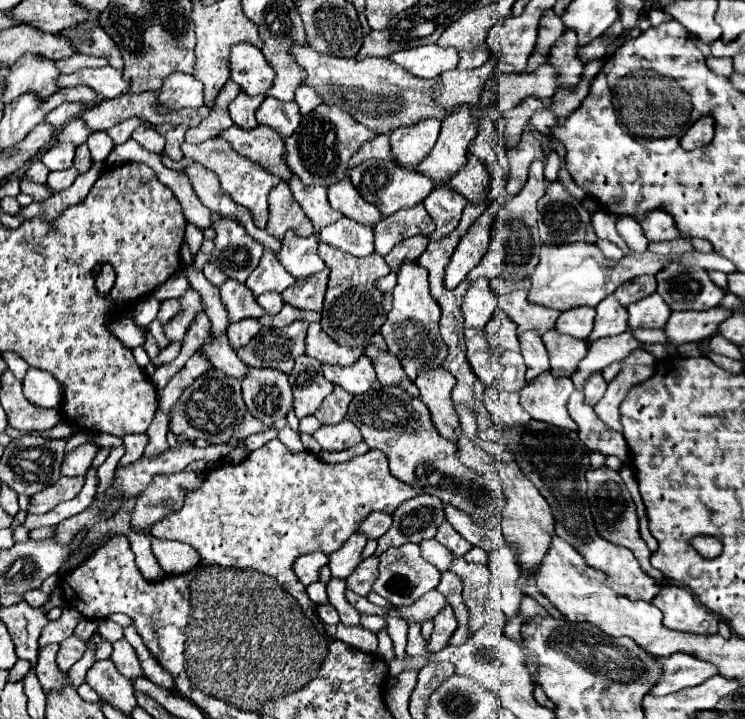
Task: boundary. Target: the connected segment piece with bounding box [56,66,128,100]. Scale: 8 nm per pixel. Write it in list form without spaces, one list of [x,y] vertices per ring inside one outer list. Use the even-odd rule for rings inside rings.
[[[104,66],[104,68],[96,68],[96,70],[94,68],[84,68],[84,70],[74,72],[70,76],[60,74],[56,78],[56,86],[60,90],[70,88],[70,86],[80,86],[80,84],[92,88],[104,100],[116,98],[116,96],[120,96],[122,92],[128,90],[128,82],[124,82],[122,72],[112,70],[112,66]]]

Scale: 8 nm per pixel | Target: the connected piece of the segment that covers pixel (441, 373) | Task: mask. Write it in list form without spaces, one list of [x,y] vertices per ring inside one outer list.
[[[442,368],[432,370],[432,372],[422,370],[414,384],[418,386],[420,400],[428,406],[428,410],[432,414],[432,422],[434,422],[436,430],[440,432],[440,436],[456,442],[458,438],[456,438],[454,430],[460,426],[460,420],[458,420],[458,414],[450,400],[450,392],[456,386],[454,376]]]

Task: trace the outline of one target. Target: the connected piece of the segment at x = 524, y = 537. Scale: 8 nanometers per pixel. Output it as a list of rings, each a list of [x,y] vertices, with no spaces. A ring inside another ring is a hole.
[[[518,478],[514,482],[514,486],[502,486],[504,488],[504,496],[506,496],[506,506],[504,506],[504,520],[502,520],[502,532],[506,536],[506,540],[512,546],[520,548],[520,556],[518,556],[518,564],[520,564],[520,578],[518,578],[518,588],[532,596],[540,606],[544,606],[548,610],[548,614],[552,618],[564,618],[564,614],[560,614],[560,610],[556,610],[556,606],[538,590],[536,582],[532,580],[536,574],[536,568],[540,566],[544,554],[550,548],[550,540],[554,536],[554,518],[550,512],[548,502],[542,498],[542,494],[538,492],[538,488],[528,482],[526,478]]]

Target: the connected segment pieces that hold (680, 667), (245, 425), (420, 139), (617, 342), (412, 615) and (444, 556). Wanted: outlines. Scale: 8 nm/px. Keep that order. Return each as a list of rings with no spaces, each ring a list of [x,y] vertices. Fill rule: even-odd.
[[[680,652],[668,658],[658,658],[658,662],[662,668],[662,676],[650,688],[652,696],[664,696],[670,692],[678,692],[682,688],[698,686],[716,674],[716,668],[710,662],[704,662]]]
[[[244,414],[244,420],[242,420],[242,424],[236,428],[236,434],[228,440],[228,444],[230,446],[236,446],[240,440],[244,440],[246,436],[250,436],[250,434],[256,434],[256,432],[260,432],[260,430],[268,430],[268,428],[274,428],[274,426],[264,426],[260,420],[256,420],[252,414]]]
[[[424,120],[410,128],[398,128],[394,130],[390,140],[390,152],[398,166],[414,168],[428,150],[432,150],[436,142],[436,134],[440,132],[440,122],[436,120]]]
[[[622,332],[618,336],[594,340],[588,346],[588,356],[580,362],[580,370],[572,376],[572,382],[578,390],[584,388],[584,380],[590,374],[604,370],[612,362],[622,362],[632,350],[638,348],[638,340],[632,336],[632,332]]]
[[[432,590],[432,592],[424,594],[424,598],[414,602],[412,606],[394,606],[394,608],[402,618],[422,624],[426,620],[432,620],[436,616],[436,612],[444,608],[444,604],[446,604],[446,598],[438,590]]]
[[[430,538],[430,540],[422,540],[420,544],[420,550],[422,550],[422,558],[428,560],[430,564],[434,564],[440,572],[448,570],[448,566],[452,564],[452,554],[448,554],[448,548],[442,546],[436,538]]]

